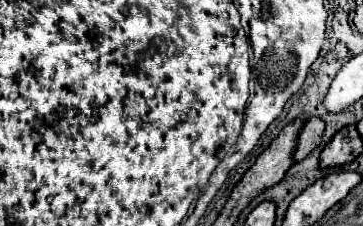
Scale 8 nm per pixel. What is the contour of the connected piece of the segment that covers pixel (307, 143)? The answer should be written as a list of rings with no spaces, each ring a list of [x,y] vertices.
[[[311,117],[303,123],[301,131],[299,131],[299,141],[295,145],[295,155],[293,155],[293,163],[299,163],[303,161],[319,143],[321,143],[321,137],[323,137],[323,129],[325,129],[325,123],[317,117]]]

